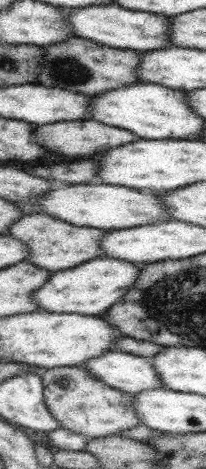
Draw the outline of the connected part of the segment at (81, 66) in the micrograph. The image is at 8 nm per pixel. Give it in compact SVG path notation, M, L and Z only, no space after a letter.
M71 36L68 40L43 47L41 63L37 65L37 85L61 87L92 97L125 85L140 83L137 65L141 64L141 56L137 51L103 46L89 39Z

